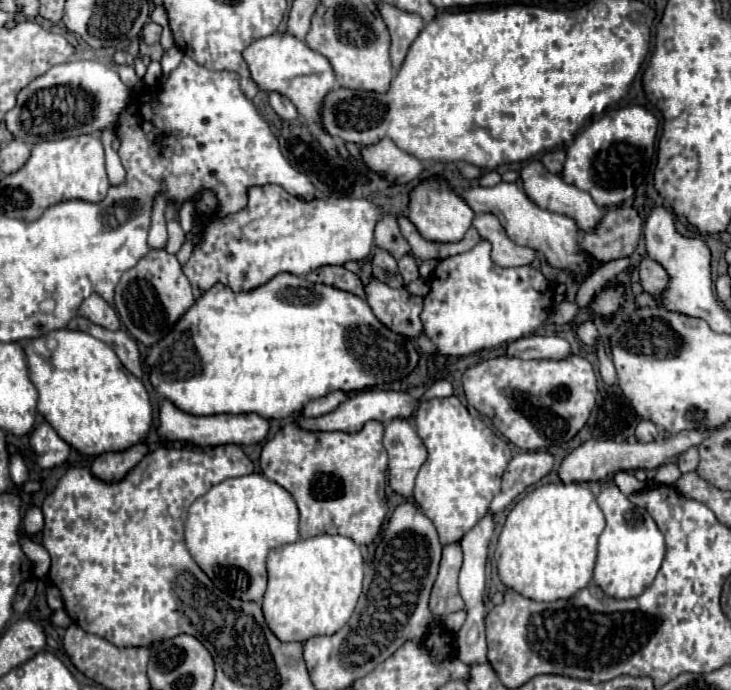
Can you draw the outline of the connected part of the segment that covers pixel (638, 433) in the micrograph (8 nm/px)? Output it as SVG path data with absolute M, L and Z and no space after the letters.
M641 421L635 429L635 437L639 441L653 441L657 437L657 427L651 421Z

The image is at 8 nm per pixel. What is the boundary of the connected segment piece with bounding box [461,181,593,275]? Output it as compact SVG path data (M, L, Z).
M501 181L499 185L493 185L493 187L475 185L475 187L463 189L461 197L475 213L497 215L511 241L515 241L517 245L525 245L525 247L541 251L547 257L549 265L559 267L559 269L569 269L571 273L583 275L587 271L587 265L593 263L593 261L587 261L587 257L583 257L583 253L579 253L579 241L577 241L579 229L577 229L577 225L569 217L563 217L559 213L553 213L549 209L541 209L539 205L535 205L527 197L527 193L521 187L517 187L517 183Z

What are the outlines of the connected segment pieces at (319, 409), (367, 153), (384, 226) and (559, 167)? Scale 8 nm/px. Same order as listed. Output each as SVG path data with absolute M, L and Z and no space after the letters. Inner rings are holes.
M343 391L329 393L327 397L321 397L319 401L311 401L311 405L307 405L307 409L303 409L303 415L305 417L327 415L327 413L335 411L343 401L347 401L347 393L343 393Z
M387 139L379 141L379 145L369 145L361 153L371 171L395 183L409 183L423 171L423 163L417 157L403 153L393 141Z
M385 215L383 221L375 227L375 245L389 251L395 259L401 259L403 255L409 253L409 245L399 233L397 219L391 215Z
M555 149L555 151L549 151L541 157L541 163L545 165L547 171L551 173L561 173L563 171L563 163L565 163L565 151L563 149Z

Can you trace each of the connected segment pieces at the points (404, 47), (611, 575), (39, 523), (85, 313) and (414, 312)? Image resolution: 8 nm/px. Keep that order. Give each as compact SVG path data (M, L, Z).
M377 3L377 9L391 33L391 61L393 67L399 69L411 43L415 41L415 37L419 35L419 31L423 29L423 19L415 13L407 13L401 11L393 5L387 3Z
M607 485L601 489L597 503L605 515L605 529L599 535L599 553L593 571L593 583L601 587L607 597L615 599L631 599L639 597L655 579L663 557L665 557L665 541L657 523L649 517L645 509L635 507L615 485Z
M31 507L27 513L25 513L25 519L23 519L23 531L33 537L35 533L39 533L43 529L43 513L39 507Z
M93 293L91 297L87 297L83 301L83 305L79 307L79 315L105 329L111 329L111 331L121 327L121 321L119 321L119 315L115 313L115 309L97 293Z
M373 279L365 289L367 303L371 305L375 317L383 321L383 325L409 339L415 339L423 333L419 319L419 313L423 309L421 297L413 297L405 287L391 289L377 279Z

